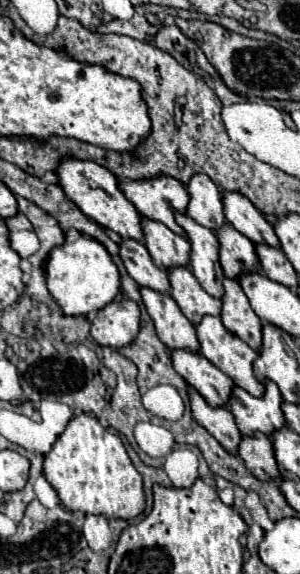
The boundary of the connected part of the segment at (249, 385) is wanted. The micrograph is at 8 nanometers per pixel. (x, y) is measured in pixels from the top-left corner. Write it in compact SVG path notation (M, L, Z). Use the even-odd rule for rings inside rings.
M206 316L202 318L202 322L196 326L196 332L198 332L198 340L200 340L200 354L204 358L208 358L216 368L220 368L224 374L228 374L232 378L232 382L236 386L240 386L242 390L246 390L248 394L260 398L264 396L264 386L258 382L258 378L254 376L254 370L252 370L252 362L258 358L258 352L254 352L250 346L246 346L246 342L242 342L238 336L230 334L222 320L216 318L216 316Z

